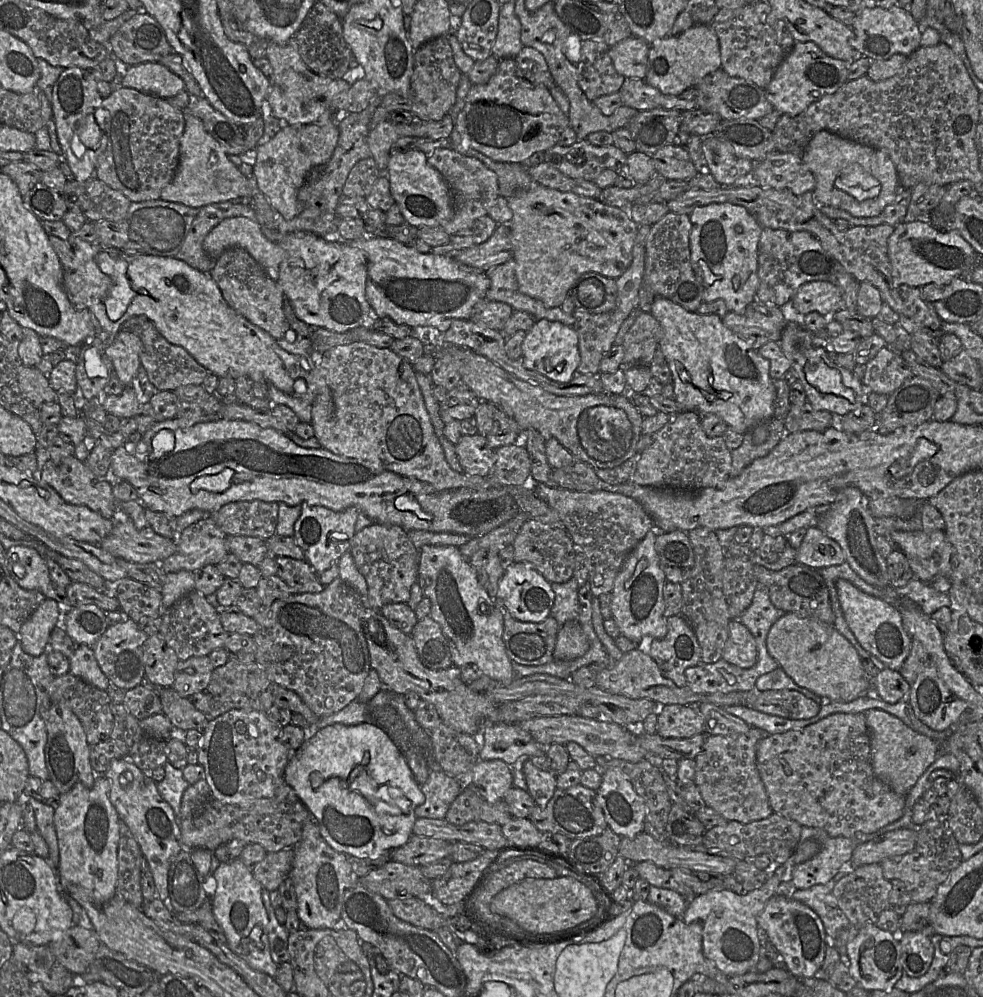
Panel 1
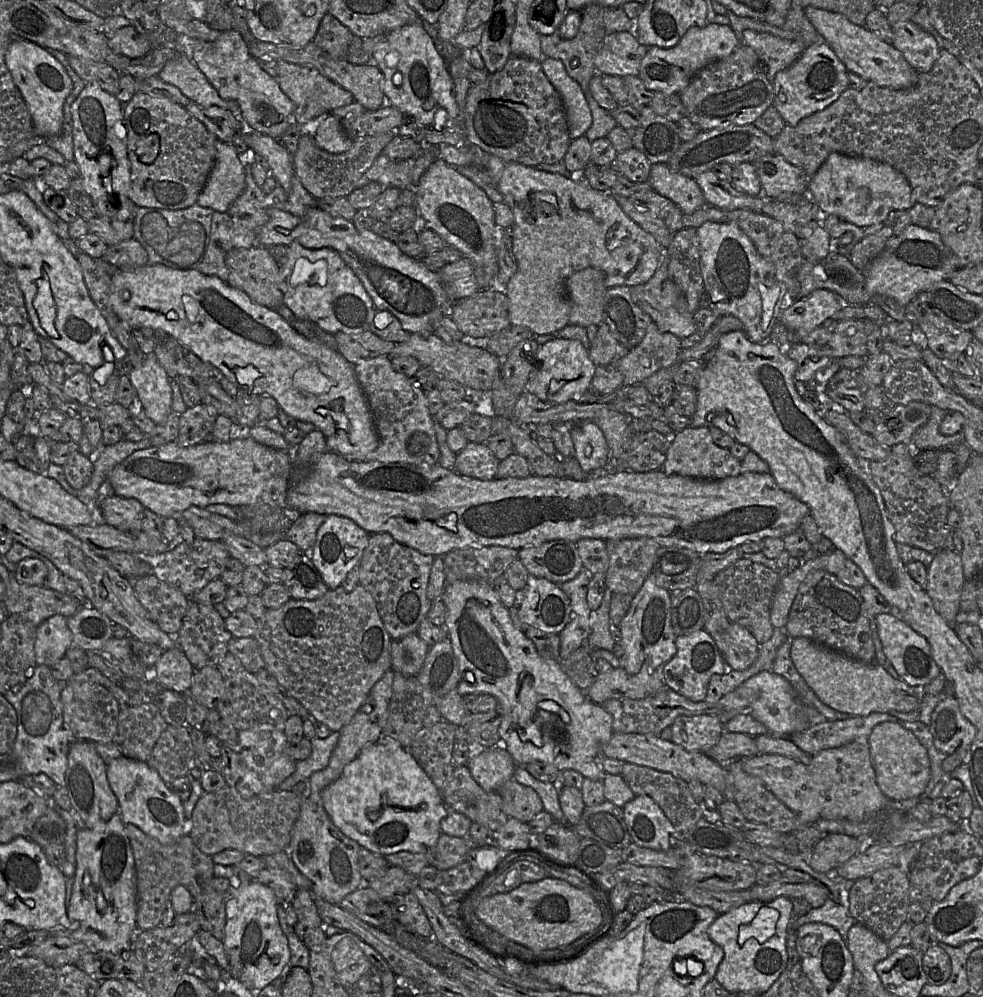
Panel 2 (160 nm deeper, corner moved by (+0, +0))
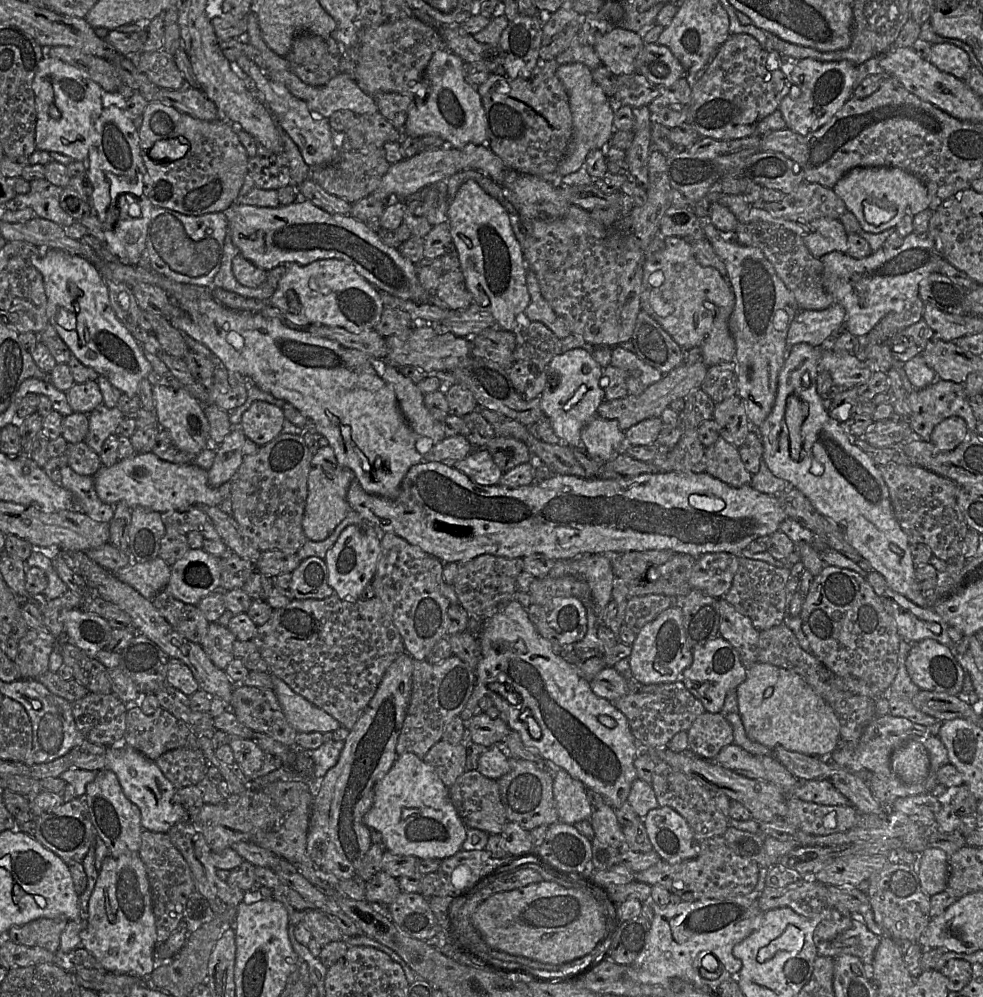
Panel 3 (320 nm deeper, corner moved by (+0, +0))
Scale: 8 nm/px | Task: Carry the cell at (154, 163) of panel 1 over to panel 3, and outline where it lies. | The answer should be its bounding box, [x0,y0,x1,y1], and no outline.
[138,102,249,216]

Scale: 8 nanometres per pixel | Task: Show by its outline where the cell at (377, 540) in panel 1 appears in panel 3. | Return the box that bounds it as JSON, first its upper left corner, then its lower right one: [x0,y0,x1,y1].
[370,533,451,660]

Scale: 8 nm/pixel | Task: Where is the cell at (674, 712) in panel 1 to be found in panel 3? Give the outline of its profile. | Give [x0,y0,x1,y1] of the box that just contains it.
[687,713,734,761]

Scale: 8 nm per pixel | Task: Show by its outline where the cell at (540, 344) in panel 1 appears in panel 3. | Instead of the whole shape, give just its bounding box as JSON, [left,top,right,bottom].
[539,349,605,449]

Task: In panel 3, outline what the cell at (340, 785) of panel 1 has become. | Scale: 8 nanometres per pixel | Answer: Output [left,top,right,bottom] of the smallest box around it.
[364,753,466,859]

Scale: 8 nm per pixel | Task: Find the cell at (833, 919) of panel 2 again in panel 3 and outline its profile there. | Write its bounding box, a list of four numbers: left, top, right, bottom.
[818,919,881,979]

